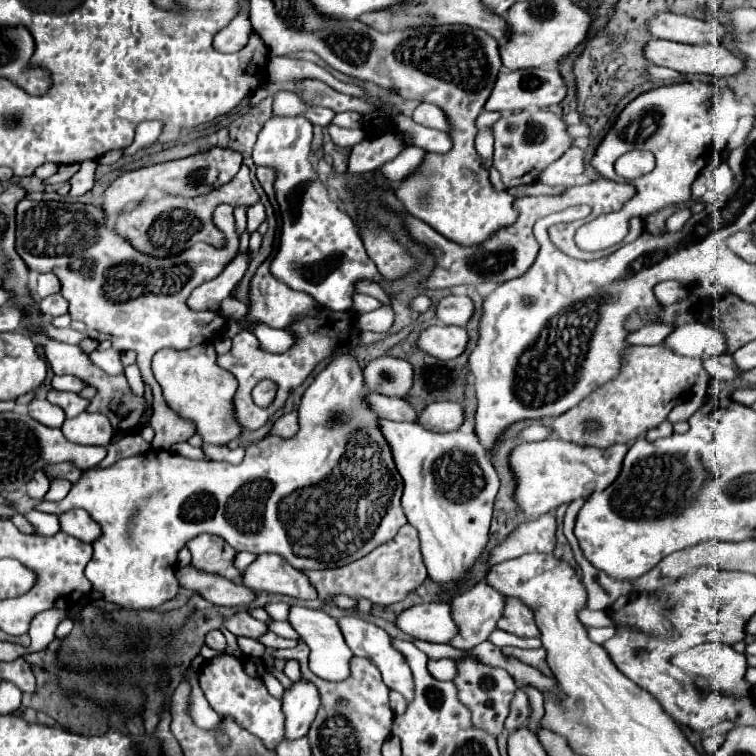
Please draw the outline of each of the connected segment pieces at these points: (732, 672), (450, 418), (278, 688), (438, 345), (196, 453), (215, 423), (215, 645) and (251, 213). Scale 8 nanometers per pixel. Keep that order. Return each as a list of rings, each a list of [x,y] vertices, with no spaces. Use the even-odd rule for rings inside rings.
[[[719,643],[697,645],[697,647],[691,647],[689,651],[677,653],[671,659],[671,663],[677,665],[679,669],[687,671],[689,675],[693,675],[695,687],[699,691],[719,691],[719,693],[729,695],[733,699],[745,699],[751,695],[751,685],[745,681],[745,671],[747,671],[745,655],[735,653],[729,645],[723,645],[723,647],[719,647]]]
[[[437,401],[419,411],[417,423],[429,431],[453,431],[463,423],[463,407],[451,401]]]
[[[267,673],[265,677],[263,677],[263,683],[265,683],[265,687],[267,687],[267,691],[275,697],[275,699],[283,699],[283,693],[285,693],[285,689],[283,689],[283,685],[271,675],[271,673]]]
[[[431,325],[419,333],[417,345],[437,359],[455,359],[467,347],[467,331],[463,327]]]
[[[175,443],[175,445],[171,447],[171,451],[183,455],[183,457],[191,457],[191,459],[209,459],[203,449],[197,449],[197,447],[189,445],[189,443]]]
[[[203,343],[185,351],[161,349],[153,357],[153,373],[163,389],[165,401],[179,415],[195,421],[197,433],[203,437],[205,443],[227,445],[241,433],[241,427],[233,423],[229,413],[225,413],[225,403],[231,403],[233,393],[237,391],[237,379],[221,369],[215,363],[215,357],[217,353],[213,349],[213,343]]]
[[[214,629],[208,632],[205,636],[204,642],[205,644],[208,644],[208,647],[215,649],[217,651],[224,651],[227,646],[225,636],[218,629]]]
[[[257,201],[257,205],[247,209],[247,231],[253,233],[263,221],[265,221],[265,207],[261,201]]]

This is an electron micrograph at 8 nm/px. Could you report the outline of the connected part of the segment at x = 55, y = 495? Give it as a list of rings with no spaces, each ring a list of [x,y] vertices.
[[[53,479],[51,481],[51,489],[45,495],[45,499],[47,501],[61,501],[71,491],[71,487],[73,487],[73,483],[67,481],[67,479]]]

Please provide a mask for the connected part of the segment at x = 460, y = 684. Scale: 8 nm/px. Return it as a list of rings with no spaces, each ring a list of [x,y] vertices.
[[[465,655],[457,661],[457,677],[453,679],[453,683],[457,685],[459,701],[463,701],[463,705],[467,705],[467,709],[473,713],[473,725],[483,729],[485,733],[493,733],[493,737],[497,739],[503,733],[511,697],[515,697],[515,689],[519,689],[515,679],[505,669],[483,665],[481,661],[475,661],[475,657]]]

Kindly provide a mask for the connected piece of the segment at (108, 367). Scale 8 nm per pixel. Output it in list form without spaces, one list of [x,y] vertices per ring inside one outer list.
[[[107,349],[107,351],[93,351],[91,355],[91,361],[103,369],[105,373],[109,375],[119,375],[119,373],[125,373],[123,369],[123,363],[121,363],[121,353],[115,351],[115,349]]]

